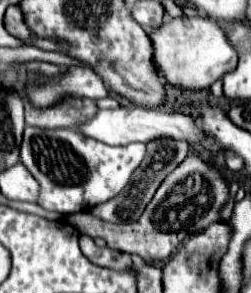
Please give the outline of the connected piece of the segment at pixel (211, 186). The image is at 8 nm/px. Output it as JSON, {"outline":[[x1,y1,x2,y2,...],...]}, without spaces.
{"outline":[[188,156,156,190,152,202,146,206,138,222,114,224,92,216,89,210,72,214,67,222,80,234,102,238,112,250,130,252,138,256,172,256,190,234,202,232,214,222,222,222,222,208,230,200,230,190,220,172,198,156]]}

